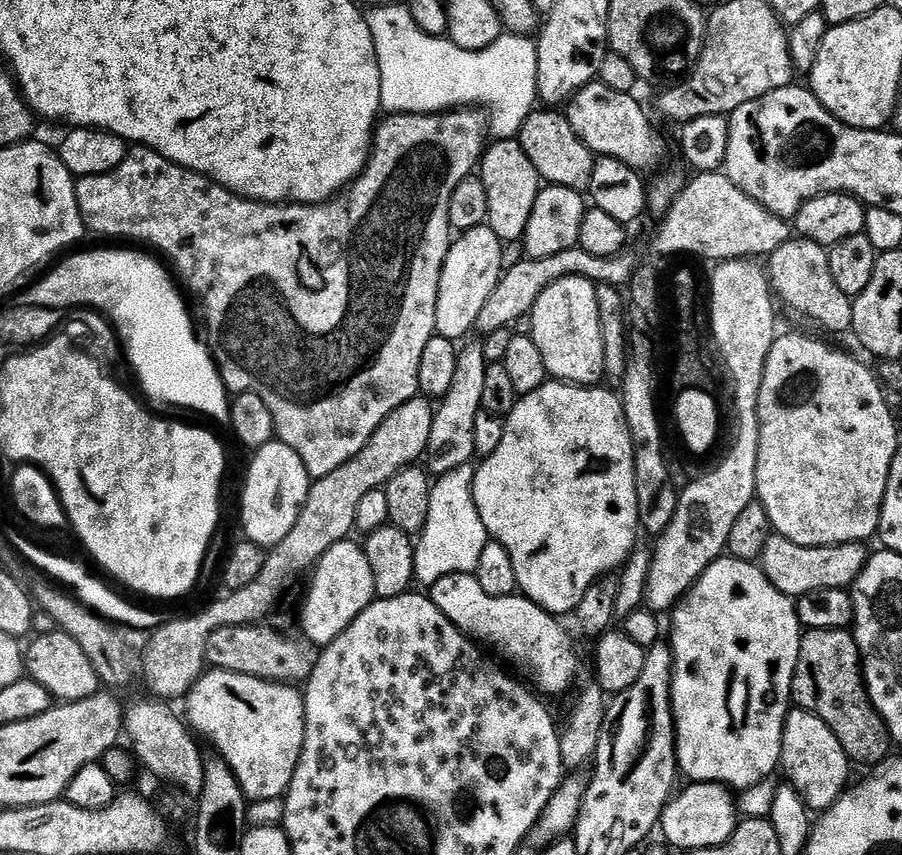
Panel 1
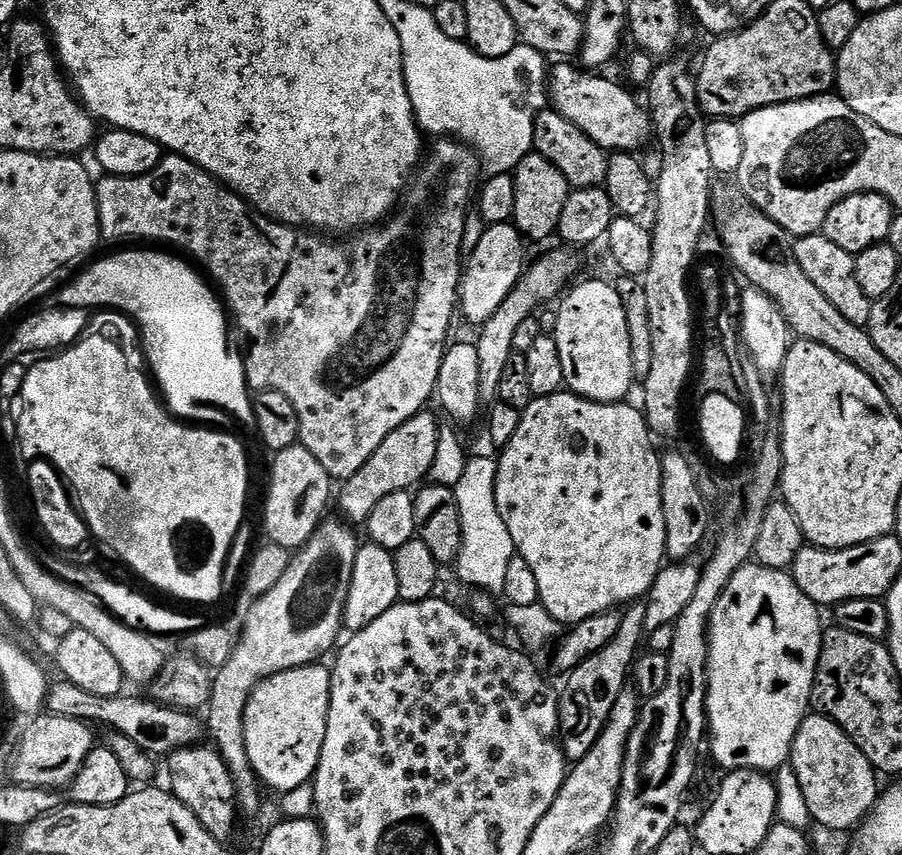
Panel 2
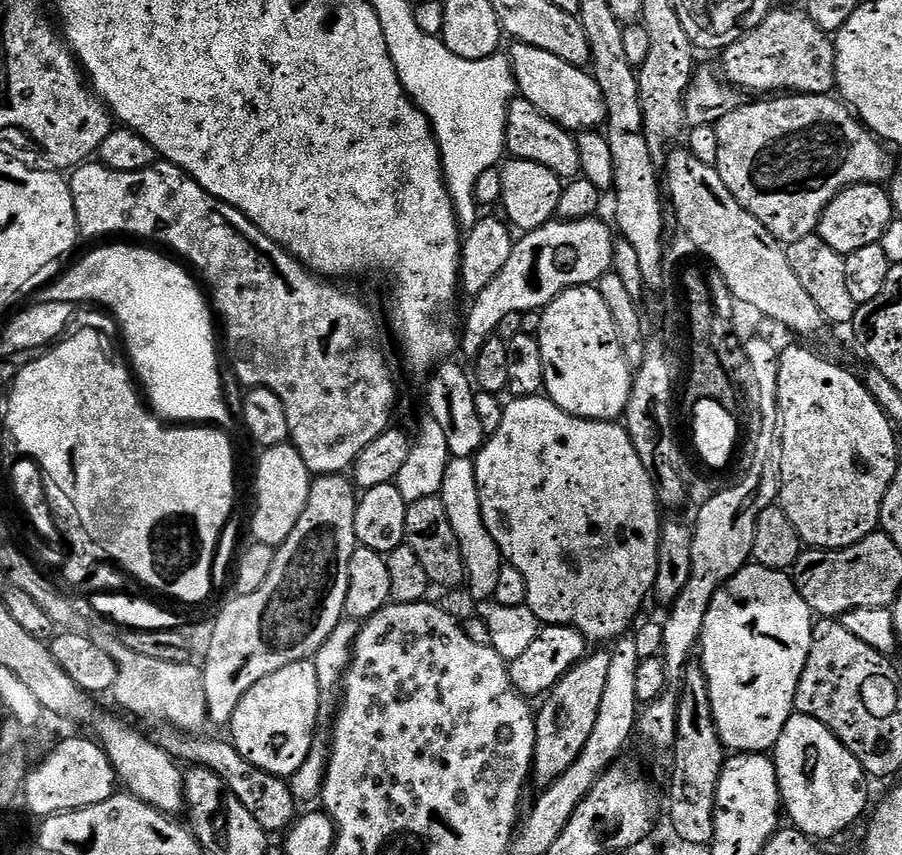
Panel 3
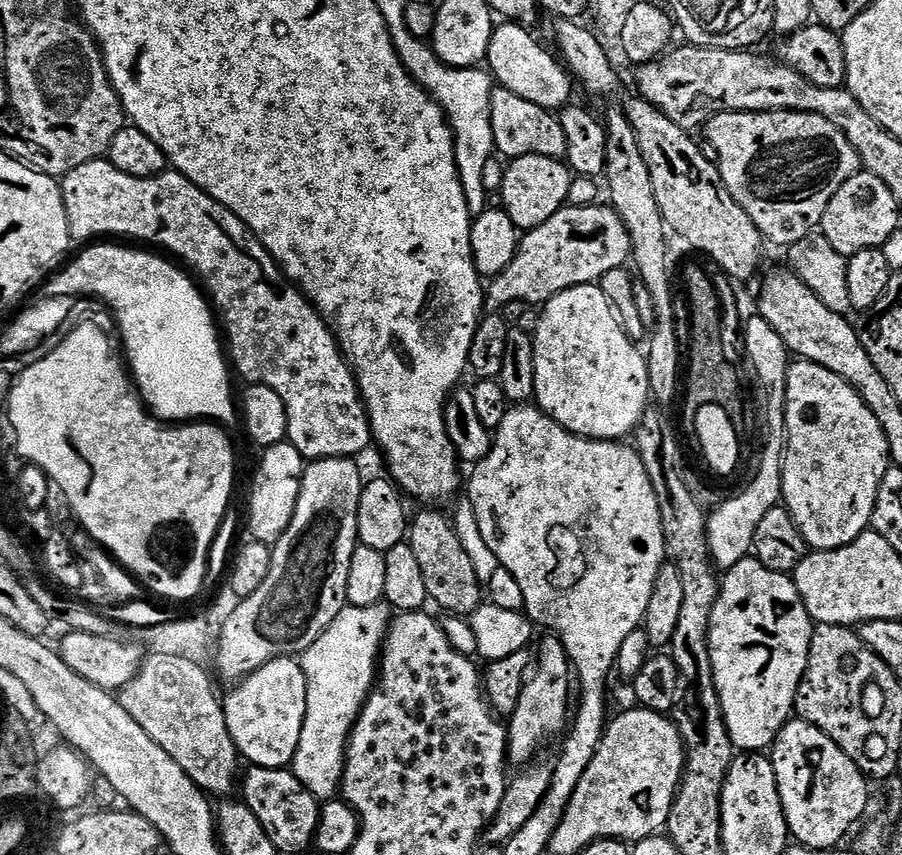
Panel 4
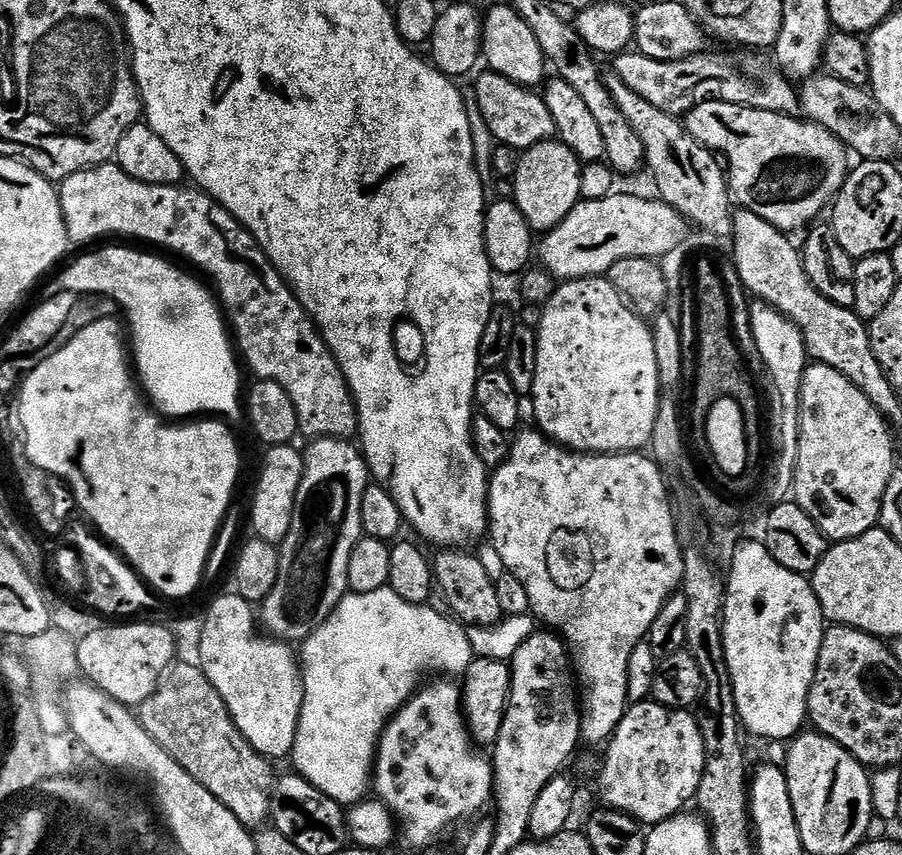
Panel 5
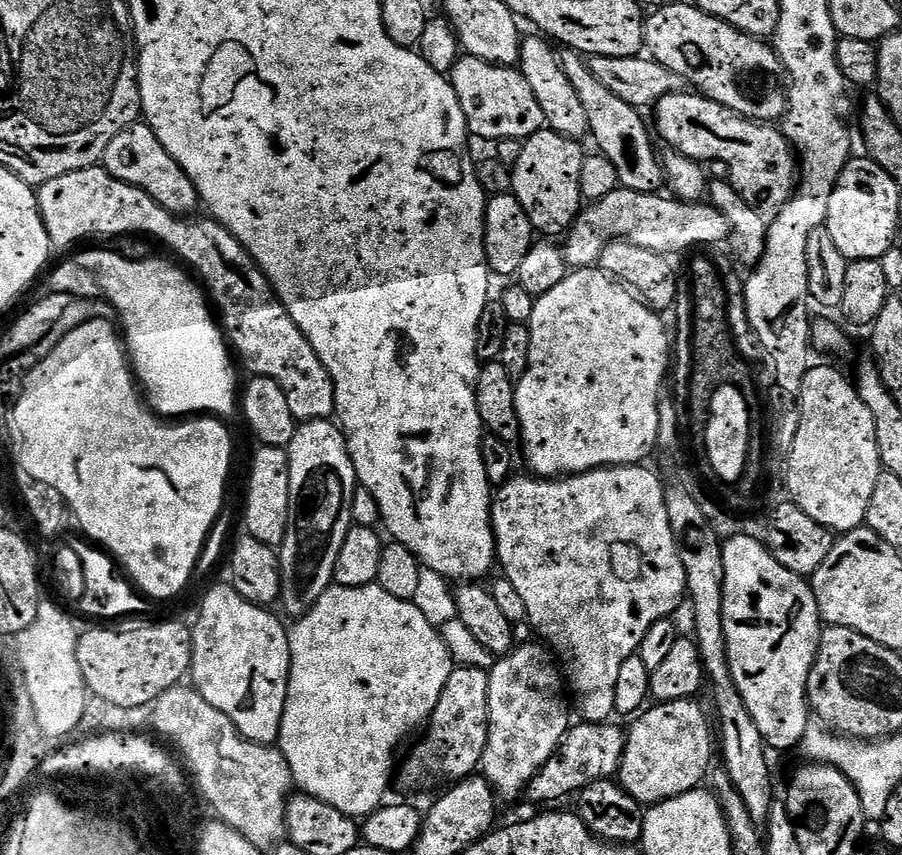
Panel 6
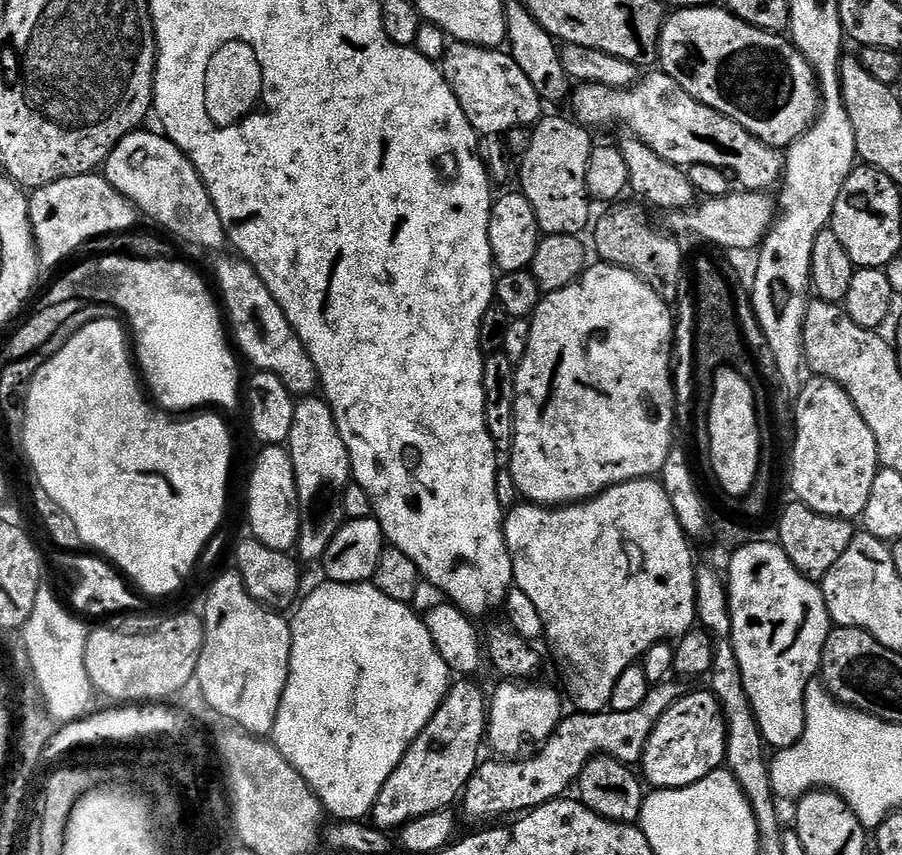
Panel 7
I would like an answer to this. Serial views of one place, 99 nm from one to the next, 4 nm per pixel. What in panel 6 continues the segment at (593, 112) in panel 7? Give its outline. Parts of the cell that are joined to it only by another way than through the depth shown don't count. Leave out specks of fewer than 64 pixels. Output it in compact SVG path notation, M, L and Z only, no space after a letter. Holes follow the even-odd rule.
M677 90L671 92L666 98L662 98L659 102L654 105L654 113L656 112L656 124L654 120L654 128L658 133L660 131L660 136L662 139L668 143L667 147L673 152L680 152L684 156L688 156L691 160L697 162L705 162L704 160L721 160L726 167L732 171L732 176L730 175L730 182L734 186L734 190L738 190L738 194L744 199L747 204L751 204L761 210L767 210L767 208L772 208L771 210L779 210L792 199L797 187L798 187L798 160L794 155L794 149L791 144L789 144L787 138L785 138L783 131L779 127L773 126L768 122L757 122L754 120L747 120L744 116L740 116L734 110L730 110L726 106L722 106L718 102L709 100L707 96L702 96L699 94L693 94L691 91L684 92L688 90Z

